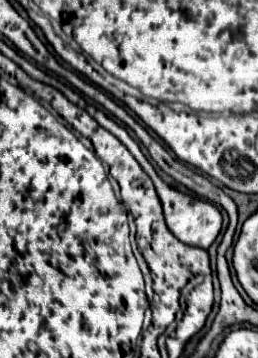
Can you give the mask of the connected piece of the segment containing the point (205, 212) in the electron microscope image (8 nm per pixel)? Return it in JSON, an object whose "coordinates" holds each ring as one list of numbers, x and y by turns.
{"coordinates":[[52,75,52,87,56,87,60,93,64,93,74,105,78,105,78,107,82,107,82,109,86,109,104,129,108,129,112,135,116,135,120,141,122,141,122,145,126,145,128,147,128,151,134,155,134,159,142,165,142,169,146,171,146,175,152,179,152,183,154,183,154,187,156,187,156,193,158,193,158,197,160,197,160,201,162,201,162,207,164,207,164,219,166,219,166,225,168,225,168,229,172,231,172,235,176,237,176,239,180,239,182,243,186,243,186,245,192,245,192,247,200,247,200,249,208,249,214,241,216,241,216,237,218,237,218,233,222,228,222,215,219,211,218,207,212,205,208,201,201,200,200,198,193,195,186,195,186,193,180,193,180,191,176,191,176,189,172,189,172,187,168,187,164,181,158,176,150,161,146,159,144,153,139,150,138,143,128,134,126,128,104,114,101,110,97,108,89,106,82,97,78,97,78,93,76,91,70,91,70,87,66,87,64,83,58,83,58,79,54,79,54,75]]}

